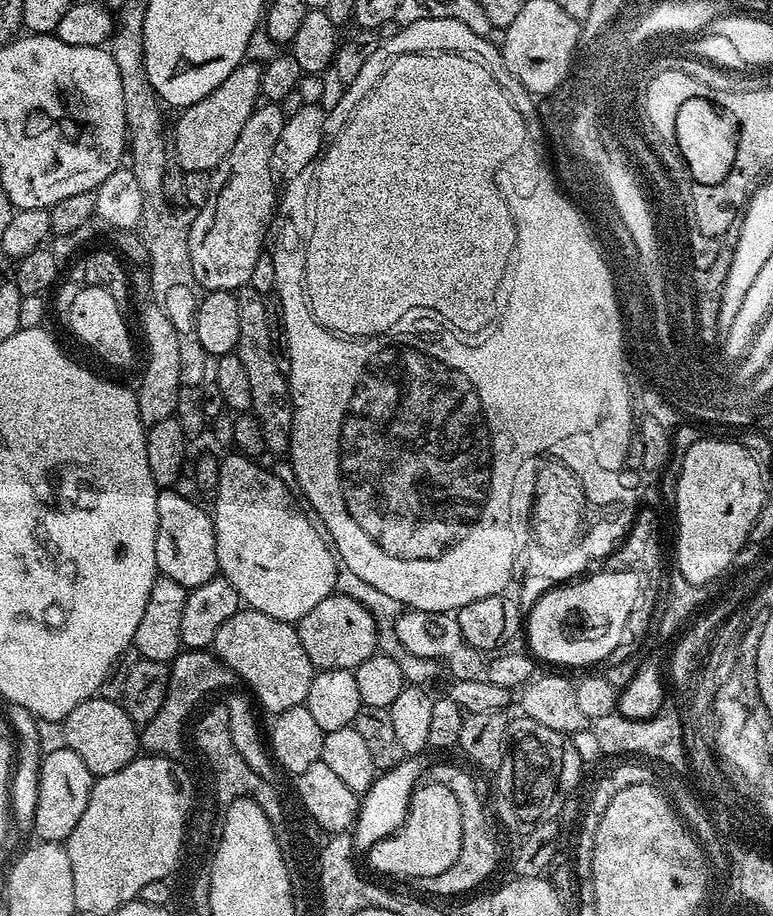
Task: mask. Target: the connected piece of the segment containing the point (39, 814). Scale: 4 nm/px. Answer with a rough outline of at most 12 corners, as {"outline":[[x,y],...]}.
{"outline":[[67,746],[40,764],[35,835],[64,842],[92,793]]}

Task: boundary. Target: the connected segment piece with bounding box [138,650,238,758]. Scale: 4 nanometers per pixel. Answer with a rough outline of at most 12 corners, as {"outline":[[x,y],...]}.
{"outline":[[182,650],[170,664],[162,710],[138,744],[179,757],[199,700],[238,677],[212,650]]}

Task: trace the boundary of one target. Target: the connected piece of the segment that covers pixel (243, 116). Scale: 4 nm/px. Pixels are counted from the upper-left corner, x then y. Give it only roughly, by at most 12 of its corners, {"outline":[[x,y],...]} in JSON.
{"outline":[[231,72],[176,120],[185,173],[234,150],[262,96],[261,73]]}

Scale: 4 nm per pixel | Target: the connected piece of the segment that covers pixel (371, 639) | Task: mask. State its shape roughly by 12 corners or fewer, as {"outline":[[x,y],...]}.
{"outline":[[333,594],[298,621],[313,669],[377,655],[376,620]]}

